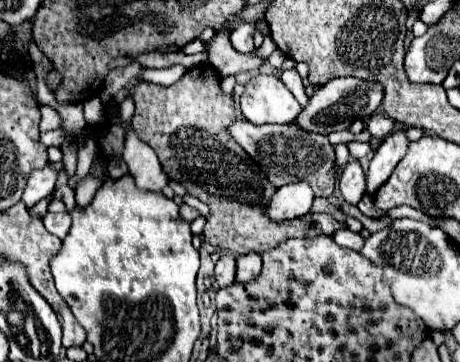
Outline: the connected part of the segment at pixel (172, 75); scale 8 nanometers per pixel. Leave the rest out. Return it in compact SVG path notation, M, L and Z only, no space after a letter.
M171 65L171 67L165 67L165 69L149 69L149 67L143 67L141 73L137 75L139 81L149 81L149 83L157 83L157 85L173 85L177 83L183 73L187 69L183 65Z

